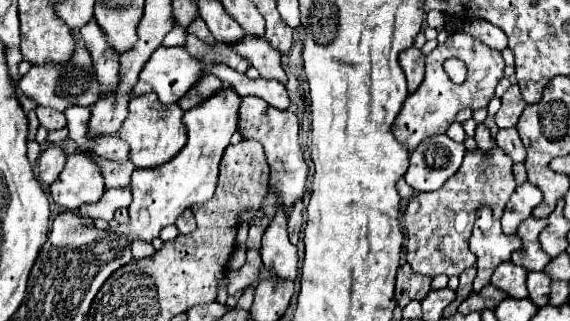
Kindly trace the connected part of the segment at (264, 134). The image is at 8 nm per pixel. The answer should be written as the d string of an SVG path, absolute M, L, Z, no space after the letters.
M243 97L241 99L241 107L239 107L239 129L243 139L257 139L267 155L269 167L271 167L271 181L269 181L269 195L265 197L263 203L263 211L265 217L263 219L255 219L249 227L249 237L247 237L247 249L259 249L261 247L261 235L265 231L265 227L269 225L275 205L277 205L277 193L281 193L283 197L283 205L289 211L291 205L295 203L295 199L303 197L305 193L305 181L307 181L307 173L309 167L303 159L299 141L297 141L297 131L299 131L299 121L293 113L289 111L277 111L275 107L267 105L263 99L257 97Z

